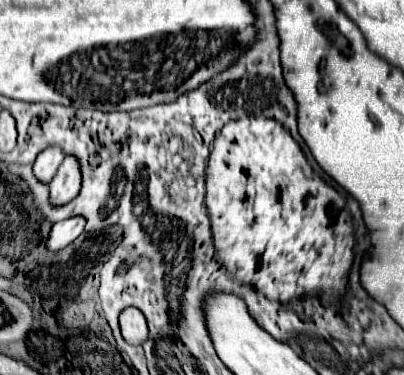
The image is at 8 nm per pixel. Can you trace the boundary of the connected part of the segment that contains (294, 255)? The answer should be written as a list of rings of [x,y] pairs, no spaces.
[[[243,117],[227,123],[213,141],[205,201],[217,255],[235,279],[259,289],[267,299],[281,303],[311,291],[333,293],[345,299],[347,273],[353,265],[355,247],[351,217],[343,197],[313,173],[301,147],[283,125],[265,117]]]

